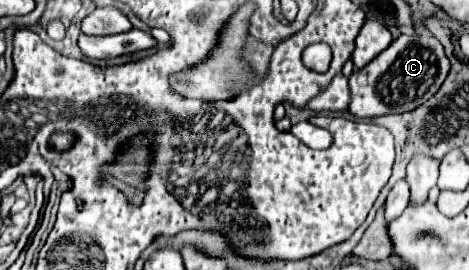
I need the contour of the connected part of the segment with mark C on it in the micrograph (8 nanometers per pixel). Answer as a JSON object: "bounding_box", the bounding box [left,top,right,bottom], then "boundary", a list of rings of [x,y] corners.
{"bounding_box":[349,33,449,117],"boundary":[[[403,33],[393,43],[381,51],[377,59],[367,63],[363,69],[353,71],[349,77],[349,91],[351,91],[351,101],[349,101],[349,113],[355,117],[379,117],[379,115],[389,115],[389,113],[405,113],[413,111],[415,107],[423,105],[427,99],[431,99],[437,93],[437,87],[443,85],[445,77],[449,73],[449,59],[443,53],[443,45],[429,33]]]}

